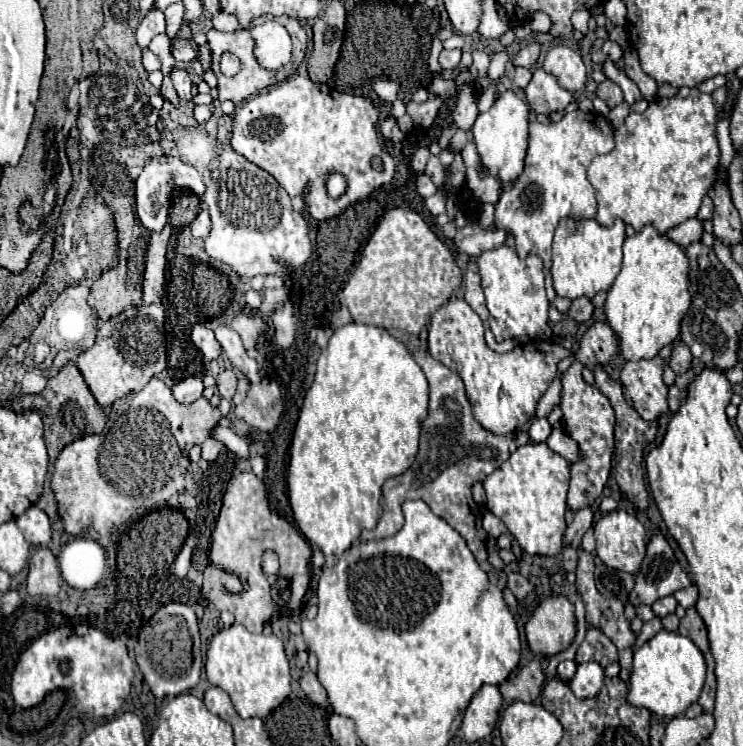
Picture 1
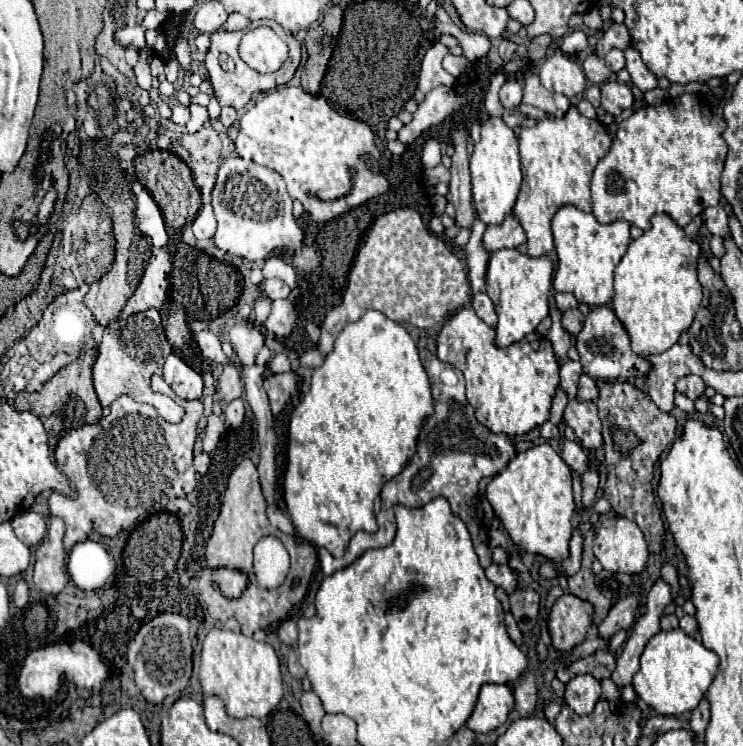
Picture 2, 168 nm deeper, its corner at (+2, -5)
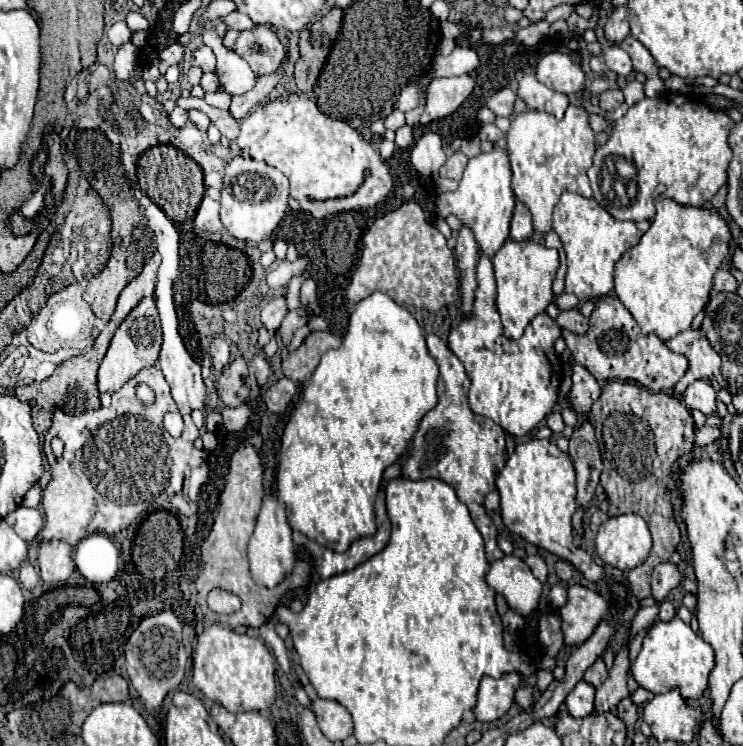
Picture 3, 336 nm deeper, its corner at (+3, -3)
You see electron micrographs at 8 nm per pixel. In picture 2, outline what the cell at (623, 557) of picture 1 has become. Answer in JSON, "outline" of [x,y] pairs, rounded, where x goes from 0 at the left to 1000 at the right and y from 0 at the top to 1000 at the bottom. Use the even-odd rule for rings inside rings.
{"outline":[[[816,692],[802,713],[799,743],[813,764],[853,772],[869,759],[872,732],[853,697],[840,692]]]}

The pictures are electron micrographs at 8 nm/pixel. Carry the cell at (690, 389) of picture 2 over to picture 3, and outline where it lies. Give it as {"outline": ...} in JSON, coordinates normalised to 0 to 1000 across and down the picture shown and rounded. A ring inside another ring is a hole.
{"outline":[[[935,509],[922,525],[919,539],[925,547],[938,547],[949,558],[960,558],[965,552],[965,525],[954,515],[954,509]]]}

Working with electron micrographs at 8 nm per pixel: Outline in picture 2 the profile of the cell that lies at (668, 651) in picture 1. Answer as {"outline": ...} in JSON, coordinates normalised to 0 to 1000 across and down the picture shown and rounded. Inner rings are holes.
{"outline":[[[915,842],[902,847],[886,847],[869,863],[861,898],[853,903],[851,920],[856,933],[867,938],[883,957],[891,960],[913,960],[921,954],[931,954],[939,941],[948,936],[953,920],[961,912],[961,898],[966,895],[966,879],[950,871],[939,858],[921,850]]]}

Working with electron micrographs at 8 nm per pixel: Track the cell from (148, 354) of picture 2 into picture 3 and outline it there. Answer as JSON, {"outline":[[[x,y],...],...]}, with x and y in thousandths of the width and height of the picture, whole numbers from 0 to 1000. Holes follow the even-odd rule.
{"outline":[[[192,399],[157,440],[149,464],[133,491],[133,525],[157,525],[187,496],[206,491],[214,479],[218,444],[207,399]]]}

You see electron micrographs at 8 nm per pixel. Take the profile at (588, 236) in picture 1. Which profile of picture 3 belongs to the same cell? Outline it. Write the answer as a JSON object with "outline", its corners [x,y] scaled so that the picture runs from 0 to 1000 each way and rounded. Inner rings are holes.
{"outline":[[[774,257],[755,260],[744,284],[744,308],[752,314],[763,340],[760,391],[774,394],[782,405],[803,402],[825,389],[825,359],[830,349],[865,316],[855,298],[828,295],[801,265],[785,265]]]}

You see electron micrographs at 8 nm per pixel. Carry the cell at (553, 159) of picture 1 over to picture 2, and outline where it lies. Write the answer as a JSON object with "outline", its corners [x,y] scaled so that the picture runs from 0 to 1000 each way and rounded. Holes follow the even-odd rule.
{"outline":[[[767,142],[756,158],[729,158],[721,169],[703,172],[697,188],[705,241],[689,290],[708,311],[711,343],[724,346],[746,335],[740,298],[756,276],[775,276],[783,284],[797,284],[794,239],[805,214],[821,201],[824,188],[813,166],[783,155],[773,142]]]}

